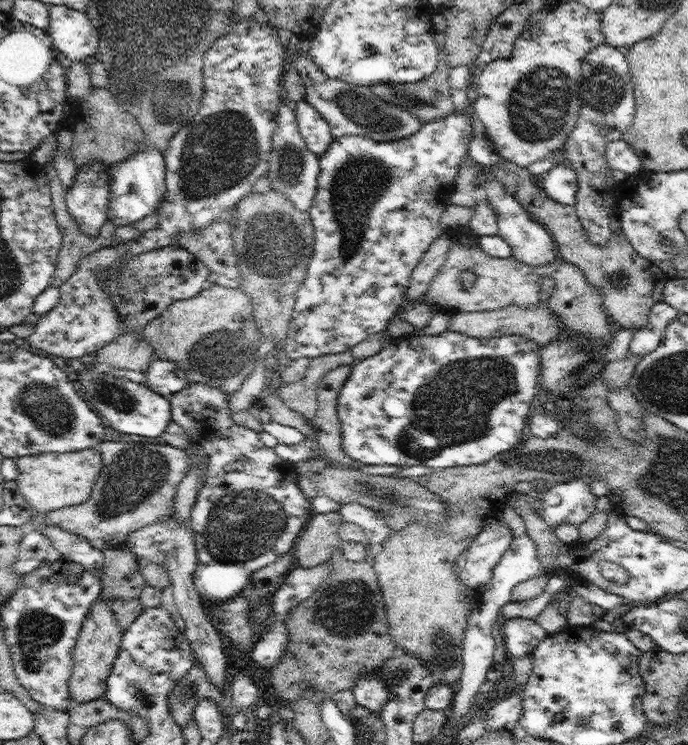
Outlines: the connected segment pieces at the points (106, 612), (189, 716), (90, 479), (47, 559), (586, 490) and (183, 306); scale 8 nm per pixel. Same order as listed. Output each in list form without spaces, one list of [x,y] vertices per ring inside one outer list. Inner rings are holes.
[[[99,598],[90,607],[73,650],[73,669],[70,682],[68,682],[70,706],[90,702],[104,696],[106,679],[110,676],[114,661],[120,652],[122,635],[123,632],[118,626],[115,613],[112,613],[112,609],[108,607],[108,602]]]
[[[195,658],[194,666],[176,682],[168,699],[170,714],[181,728],[193,720],[195,706],[202,698],[222,702],[224,693],[220,693],[218,687],[210,682],[201,663]]]
[[[98,448],[76,452],[40,453],[15,458],[17,477],[15,483],[24,500],[34,511],[44,515],[47,512],[86,502],[91,495],[93,484],[99,477],[103,462]]]
[[[28,528],[20,544],[20,556],[14,565],[16,569],[14,573],[32,574],[34,570],[42,568],[42,565],[48,565],[59,559],[62,559],[62,555],[55,550],[52,541],[45,534],[41,534],[41,530]]]
[[[597,474],[558,483],[549,489],[542,500],[540,516],[555,530],[562,522],[578,525],[596,510],[597,496],[590,491],[590,483],[601,480]]]
[[[208,283],[194,298],[169,304],[165,312],[142,328],[142,333],[152,345],[155,358],[172,361],[185,370],[188,384],[209,384],[227,395],[238,392],[244,380],[254,370],[258,359],[256,352],[261,344],[250,297],[239,288],[224,287],[217,283]]]

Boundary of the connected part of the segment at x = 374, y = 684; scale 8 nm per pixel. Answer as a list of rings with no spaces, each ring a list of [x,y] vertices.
[[[369,672],[356,682],[356,686],[352,688],[352,695],[356,699],[357,706],[364,706],[373,714],[380,715],[382,707],[390,698],[388,696],[390,690],[380,675]]]

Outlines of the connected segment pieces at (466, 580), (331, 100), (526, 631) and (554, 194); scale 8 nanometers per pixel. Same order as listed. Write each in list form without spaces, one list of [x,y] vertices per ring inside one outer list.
[[[496,516],[481,530],[456,562],[458,581],[472,589],[482,588],[492,580],[494,568],[512,544],[512,531]]]
[[[309,61],[293,64],[291,68],[298,72],[305,86],[305,102],[324,117],[333,139],[360,136],[390,143],[414,136],[422,128],[422,122],[416,115],[380,99],[369,86],[352,85],[329,78]]]
[[[512,618],[504,624],[503,628],[508,660],[532,655],[533,650],[548,635],[536,620],[530,618]]]
[[[558,164],[544,173],[541,187],[554,201],[564,205],[574,205],[578,185],[576,171],[571,166]]]

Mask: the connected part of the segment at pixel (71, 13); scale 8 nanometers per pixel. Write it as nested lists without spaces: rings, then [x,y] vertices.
[[[51,5],[46,31],[58,52],[72,61],[92,61],[97,58],[99,34],[85,12],[64,5]]]

